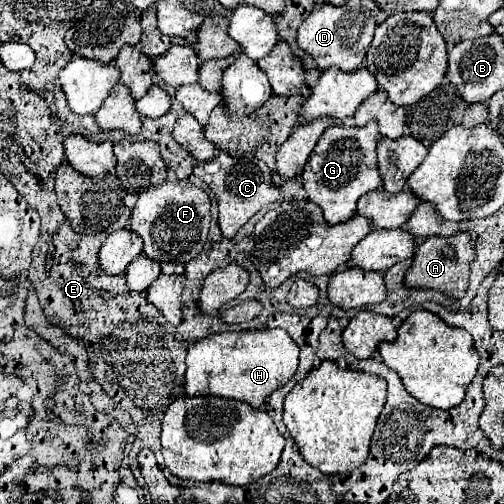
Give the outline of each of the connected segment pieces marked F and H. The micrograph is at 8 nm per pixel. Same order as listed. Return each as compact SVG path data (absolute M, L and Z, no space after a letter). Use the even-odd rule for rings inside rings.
M185 180L157 184L157 188L147 188L139 194L139 200L129 218L129 230L143 238L143 254L155 262L185 264L193 260L207 242L209 220L211 220L211 200L207 192Z
M247 330L247 332L223 332L207 336L195 342L187 350L185 392L187 396L219 396L239 402L247 402L253 408L261 408L267 398L281 386L285 386L299 364L299 346L285 330Z

